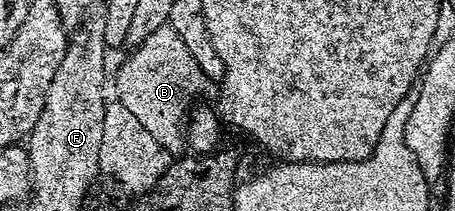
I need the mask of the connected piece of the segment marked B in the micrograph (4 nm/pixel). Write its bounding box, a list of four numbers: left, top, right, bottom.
[115,24,209,155]

